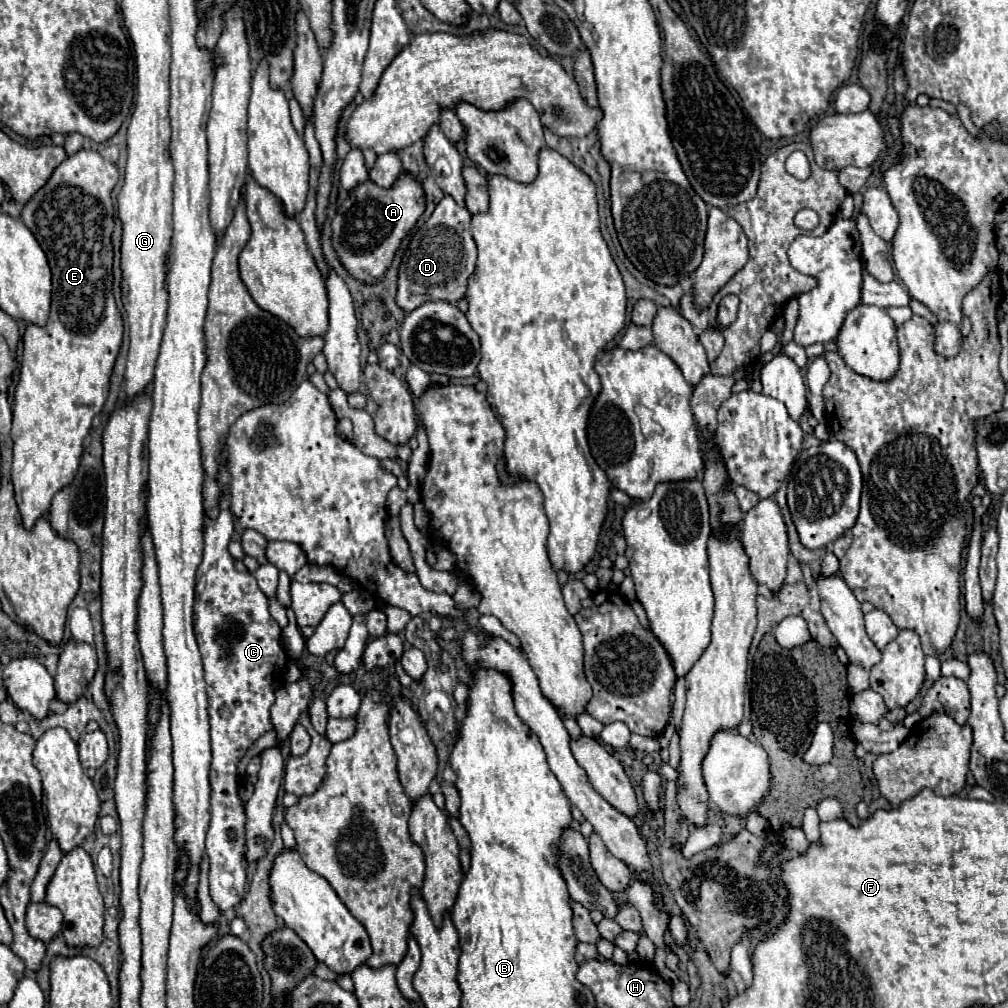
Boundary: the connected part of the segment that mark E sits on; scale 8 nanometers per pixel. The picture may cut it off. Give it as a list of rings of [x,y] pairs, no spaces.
[[[80,149],[76,155],[66,157],[66,161],[62,161],[56,171],[52,173],[50,181],[24,205],[22,209],[22,221],[24,225],[34,233],[36,241],[40,243],[40,247],[44,249],[48,263],[52,267],[52,283],[54,283],[54,291],[52,291],[52,309],[50,309],[50,317],[48,323],[44,327],[38,325],[28,325],[26,333],[24,333],[24,355],[22,355],[22,367],[20,367],[20,381],[16,385],[16,393],[14,393],[14,403],[12,405],[12,441],[13,441],[13,461],[12,461],[12,484],[14,493],[16,493],[16,505],[20,509],[22,515],[22,523],[24,527],[30,531],[38,519],[46,517],[50,511],[50,501],[52,497],[62,491],[64,487],[68,487],[72,483],[72,479],[76,477],[76,471],[80,467],[80,457],[84,451],[84,439],[90,433],[92,427],[92,419],[102,411],[102,405],[106,401],[108,395],[108,387],[110,387],[110,375],[112,375],[112,367],[118,355],[118,349],[122,345],[122,317],[120,311],[116,309],[114,303],[114,295],[112,295],[112,243],[110,243],[110,235],[114,231],[114,205],[110,201],[110,193],[114,189],[114,185],[118,183],[118,167],[110,161],[106,161],[104,157],[100,157],[98,151],[90,151],[90,149]]]

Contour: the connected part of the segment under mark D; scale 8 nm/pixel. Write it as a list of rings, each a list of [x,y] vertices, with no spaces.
[[[444,195],[424,223],[424,229],[414,235],[398,269],[396,305],[404,313],[412,313],[426,301],[446,301],[456,305],[456,301],[464,297],[468,279],[476,269],[476,245],[470,233],[470,219],[472,215],[466,207],[460,207],[450,195]]]

